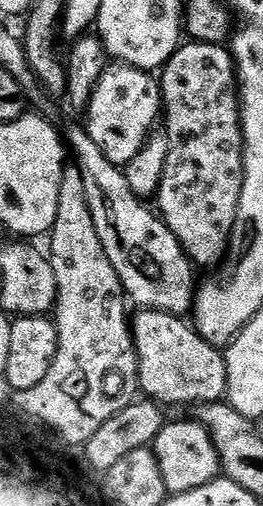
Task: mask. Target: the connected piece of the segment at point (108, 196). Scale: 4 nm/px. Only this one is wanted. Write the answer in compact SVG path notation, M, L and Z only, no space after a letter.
M78 123L64 130L64 140L74 156L74 164L84 179L89 211L108 260L120 276L127 297L141 309L187 315L193 307L195 269L176 236L165 221L148 210L128 185L125 171L104 156L87 131Z

